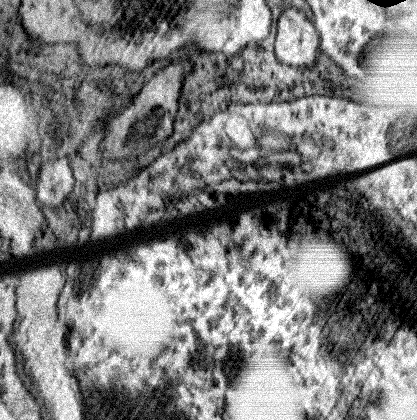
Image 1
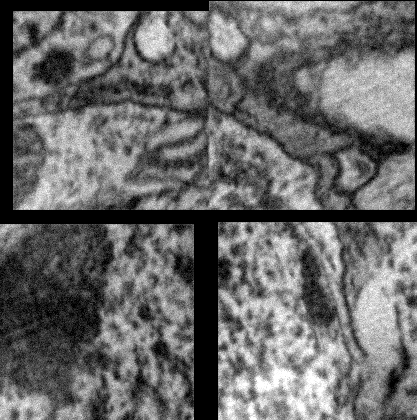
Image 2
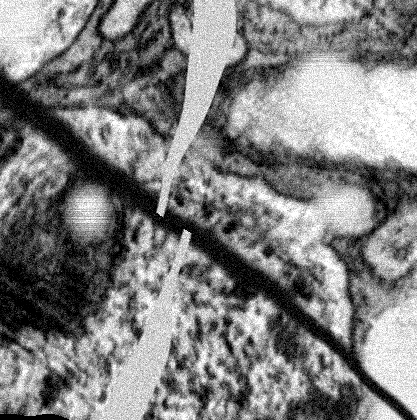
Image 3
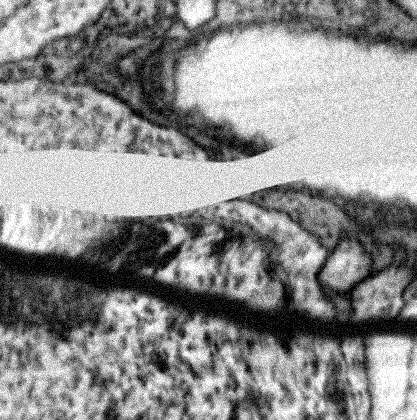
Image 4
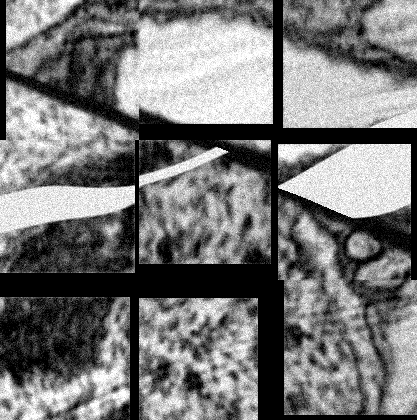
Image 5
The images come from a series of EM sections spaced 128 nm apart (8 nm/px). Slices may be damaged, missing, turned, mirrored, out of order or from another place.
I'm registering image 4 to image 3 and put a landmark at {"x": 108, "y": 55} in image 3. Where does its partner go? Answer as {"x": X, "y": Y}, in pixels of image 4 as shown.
{"x": 131, "y": 44}

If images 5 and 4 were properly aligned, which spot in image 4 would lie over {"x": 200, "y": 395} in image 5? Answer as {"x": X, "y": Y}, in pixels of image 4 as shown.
{"x": 215, "y": 372}

